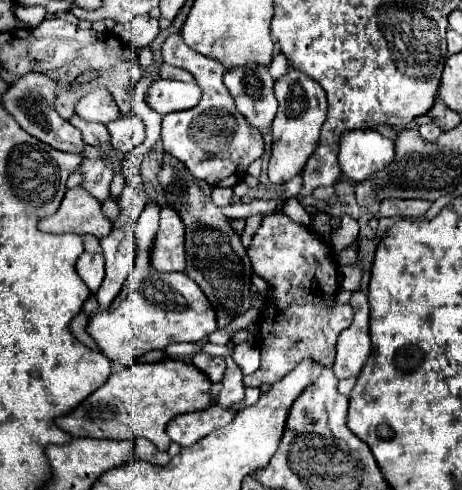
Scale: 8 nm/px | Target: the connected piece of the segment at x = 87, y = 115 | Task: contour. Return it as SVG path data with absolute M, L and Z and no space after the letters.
M99 86L99 88L91 90L89 94L85 94L77 102L75 114L81 116L83 120L101 122L101 124L109 124L121 116L111 92L105 86Z

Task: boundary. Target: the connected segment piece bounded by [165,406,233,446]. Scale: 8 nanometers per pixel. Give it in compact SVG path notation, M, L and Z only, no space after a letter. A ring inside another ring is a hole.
M209 406L201 412L187 412L181 416L175 416L165 432L171 438L171 442L177 442L179 446L191 446L209 432L227 426L233 420L233 414L223 406Z

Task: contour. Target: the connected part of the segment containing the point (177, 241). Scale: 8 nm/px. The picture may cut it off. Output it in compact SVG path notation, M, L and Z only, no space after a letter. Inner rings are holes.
M173 208L161 210L159 232L151 250L151 264L159 272L185 270L185 228Z

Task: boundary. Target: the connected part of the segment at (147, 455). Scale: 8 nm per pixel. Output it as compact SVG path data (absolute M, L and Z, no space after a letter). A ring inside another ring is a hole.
M137 438L133 452L131 452L131 460L145 460L147 464L157 464L157 466L165 466L169 464L169 456L167 452L157 452L157 448L153 448L153 444L145 438Z

